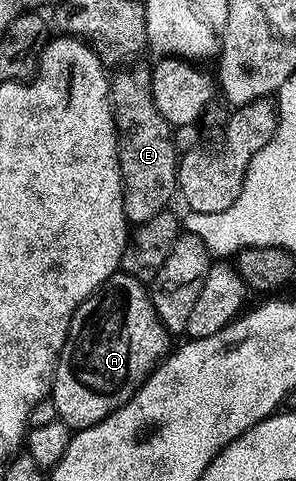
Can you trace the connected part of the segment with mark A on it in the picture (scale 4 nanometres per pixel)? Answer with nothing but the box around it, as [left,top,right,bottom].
[49,271,169,431]

